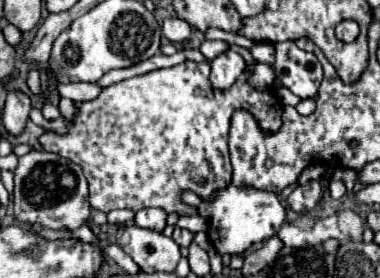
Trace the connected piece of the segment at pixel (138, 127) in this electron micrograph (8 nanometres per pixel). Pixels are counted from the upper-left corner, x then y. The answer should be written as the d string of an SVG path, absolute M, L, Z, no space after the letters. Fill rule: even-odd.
M183 61L167 69L157 69L103 87L95 99L77 103L75 117L67 121L67 133L59 135L45 131L39 137L39 143L45 151L57 153L81 165L89 183L89 203L97 211L109 213L113 209L139 211L141 207L161 207L167 213L193 215L193 211L187 211L187 205L183 205L179 199L183 189L191 189L205 201L211 201L219 189L225 189L231 183L233 169L227 151L227 133L233 109L245 107L251 115L255 115L259 127L265 131L275 131L281 127L279 99L271 89L255 91L247 79L249 73L243 73L231 89L215 91L209 83L207 63Z

